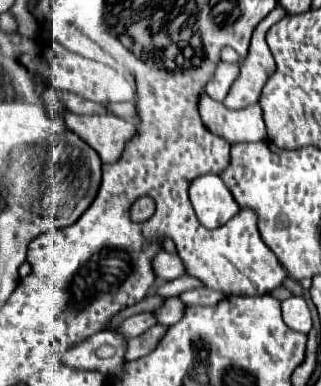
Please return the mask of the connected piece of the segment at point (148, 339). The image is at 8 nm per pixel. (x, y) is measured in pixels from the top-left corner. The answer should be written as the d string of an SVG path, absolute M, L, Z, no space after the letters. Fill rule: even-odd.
M157 324L157 326L149 328L143 336L133 338L133 342L129 342L129 344L127 344L127 350L125 350L125 356L123 356L125 362L149 354L149 352L157 346L157 338L161 338L161 334L163 334L165 330L167 330L165 326L159 326L159 324Z

